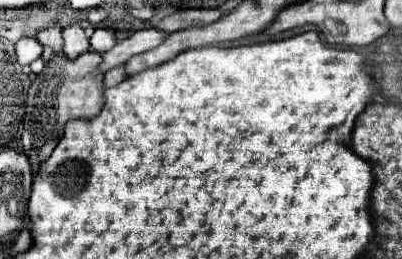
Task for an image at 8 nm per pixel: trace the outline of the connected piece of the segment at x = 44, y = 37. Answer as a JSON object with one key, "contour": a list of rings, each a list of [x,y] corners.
{"contour":[[[50,26],[42,32],[38,32],[36,38],[42,42],[42,46],[50,46],[54,50],[54,54],[62,52],[62,30],[60,30],[60,26]]]}

